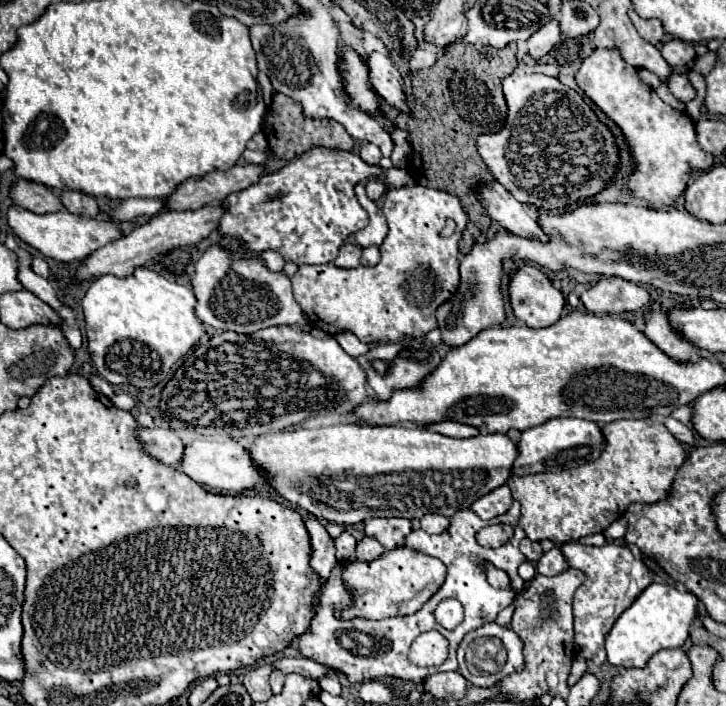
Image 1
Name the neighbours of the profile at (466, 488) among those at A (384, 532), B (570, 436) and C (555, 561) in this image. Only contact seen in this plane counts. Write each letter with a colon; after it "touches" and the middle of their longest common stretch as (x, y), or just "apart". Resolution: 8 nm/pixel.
A: touches (391, 516)
B: touches (513, 460)
C: apart

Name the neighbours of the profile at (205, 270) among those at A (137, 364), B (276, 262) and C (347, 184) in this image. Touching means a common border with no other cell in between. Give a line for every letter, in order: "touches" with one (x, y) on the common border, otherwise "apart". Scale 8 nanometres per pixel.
A: touches (194, 307)
B: touches (265, 265)
C: touches (244, 251)

